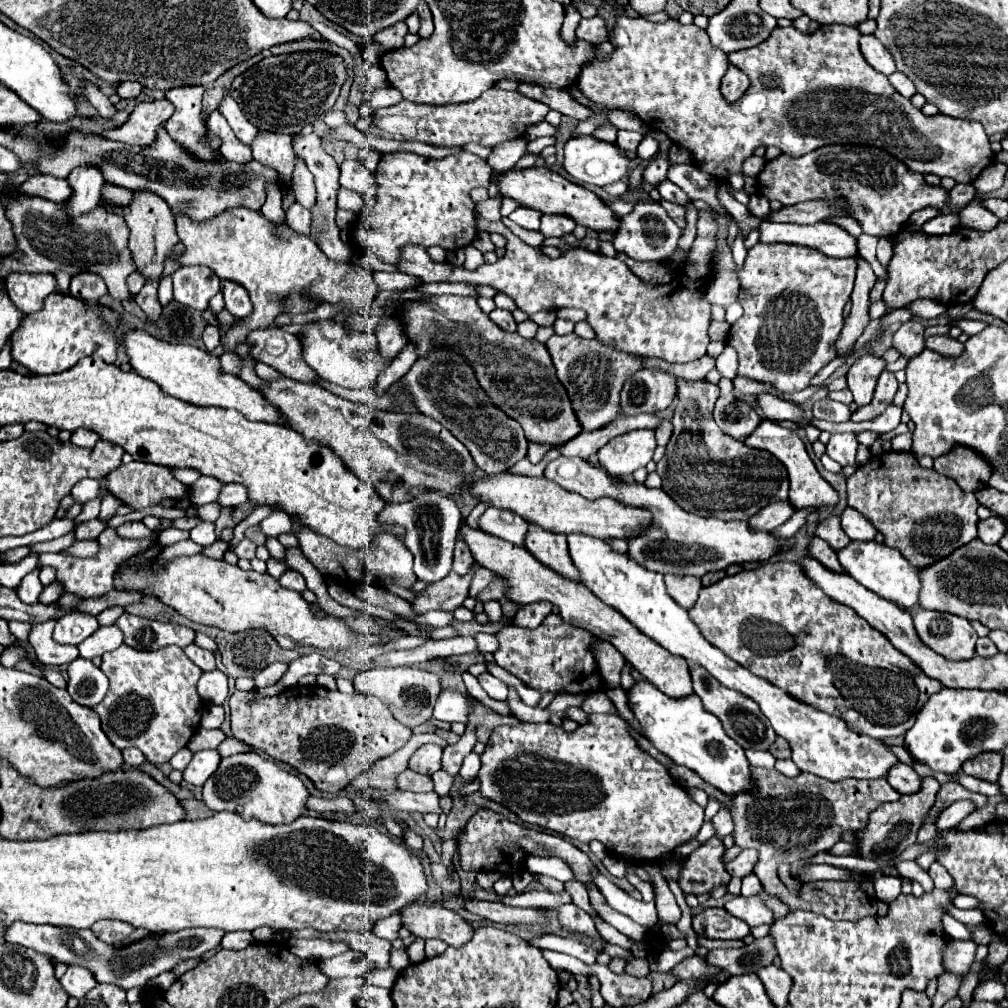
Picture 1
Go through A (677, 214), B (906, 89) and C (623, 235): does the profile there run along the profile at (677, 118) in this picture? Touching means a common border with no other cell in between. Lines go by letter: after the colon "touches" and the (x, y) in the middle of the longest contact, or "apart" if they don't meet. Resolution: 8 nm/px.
A: apart
B: touches (896, 89)
C: apart

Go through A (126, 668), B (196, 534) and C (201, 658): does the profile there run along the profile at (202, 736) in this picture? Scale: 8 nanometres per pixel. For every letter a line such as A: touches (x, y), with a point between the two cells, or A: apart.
A: touches (191, 736)
B: apart
C: apart

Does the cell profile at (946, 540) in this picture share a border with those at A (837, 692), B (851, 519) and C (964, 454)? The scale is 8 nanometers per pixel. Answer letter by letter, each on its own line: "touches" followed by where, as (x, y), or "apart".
A: apart
B: touches (864, 516)
C: touches (953, 481)

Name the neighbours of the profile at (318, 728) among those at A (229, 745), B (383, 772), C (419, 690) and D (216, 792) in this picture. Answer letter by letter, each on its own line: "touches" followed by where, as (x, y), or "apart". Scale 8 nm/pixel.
A: touches (243, 741)
B: touches (380, 759)
C: touches (387, 707)
D: touches (263, 755)

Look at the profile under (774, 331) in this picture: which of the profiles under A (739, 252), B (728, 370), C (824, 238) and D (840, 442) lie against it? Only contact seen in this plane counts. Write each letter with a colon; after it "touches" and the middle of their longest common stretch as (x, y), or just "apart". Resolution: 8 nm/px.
A: touches (743, 262)
B: touches (737, 355)
C: touches (807, 247)
D: apart

